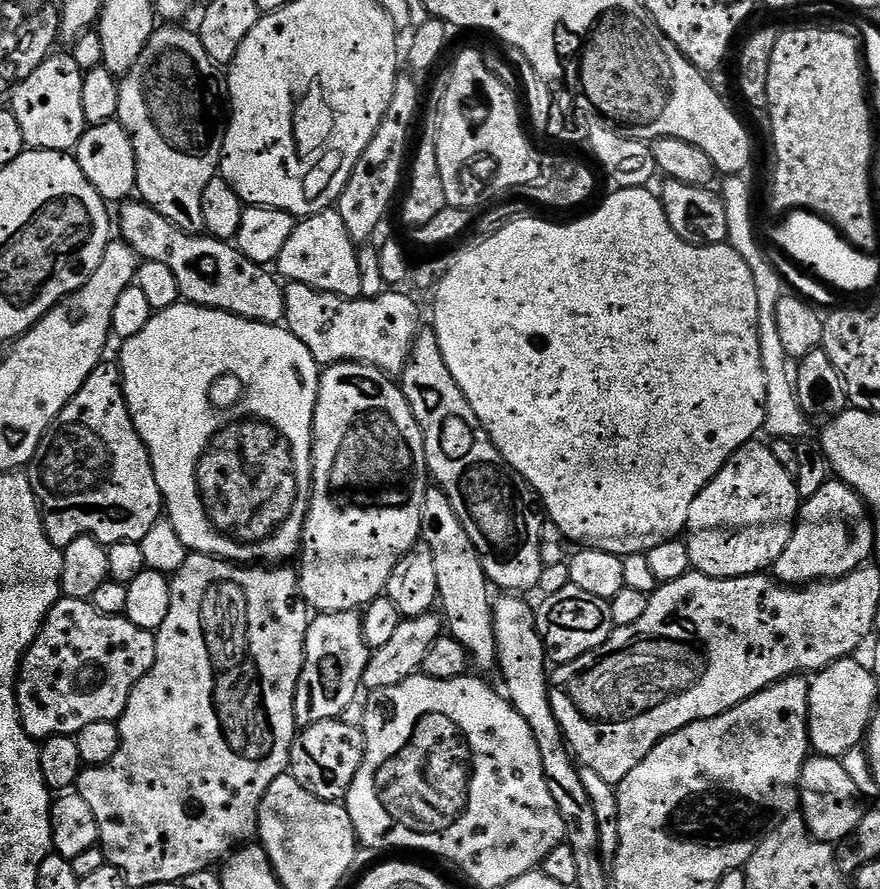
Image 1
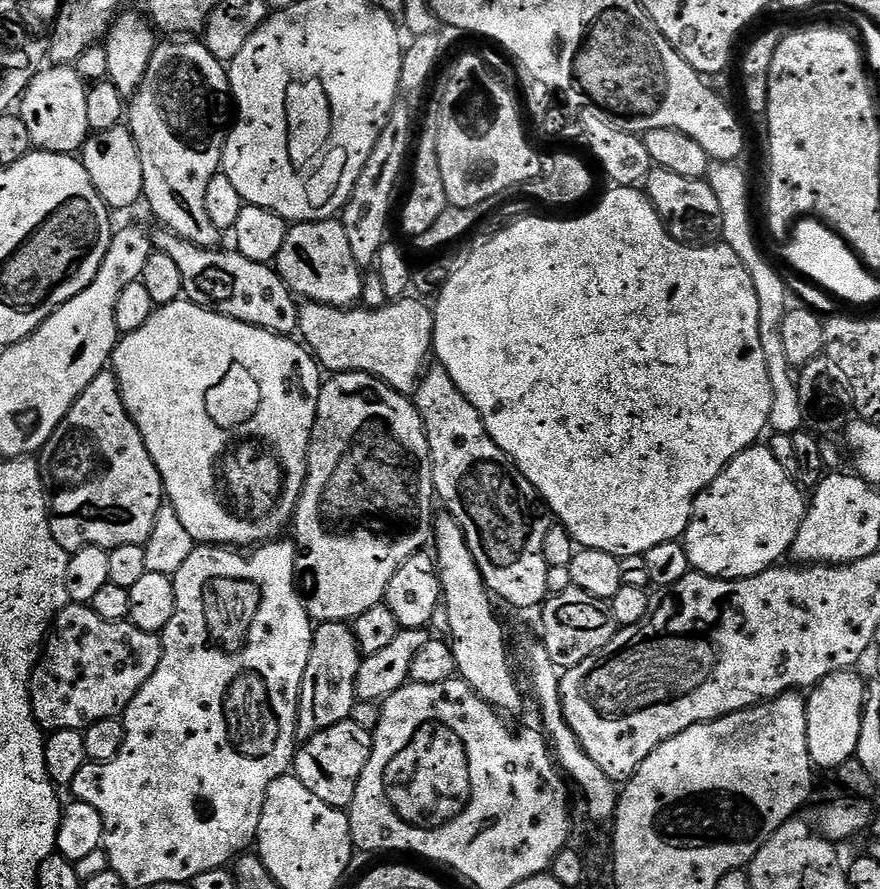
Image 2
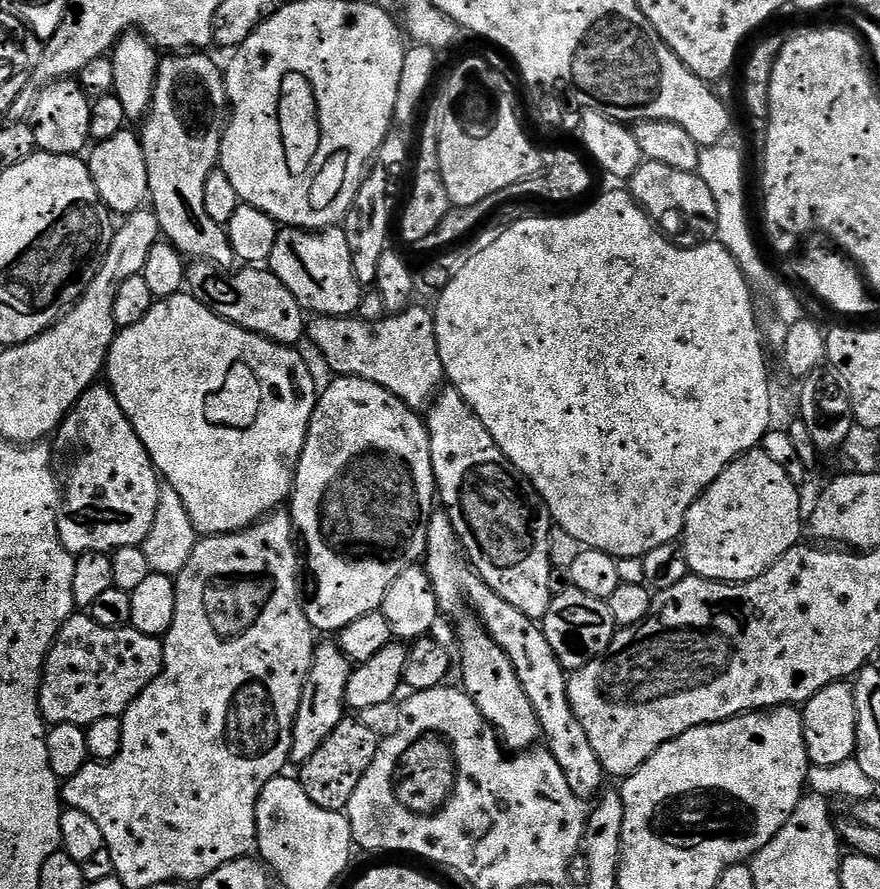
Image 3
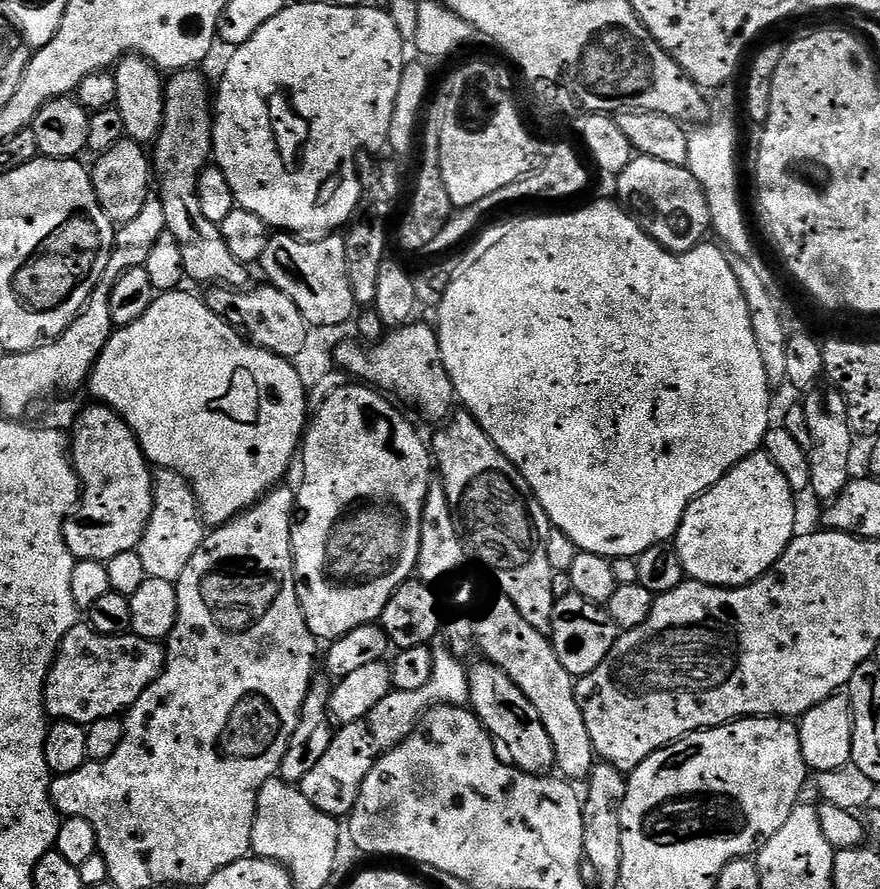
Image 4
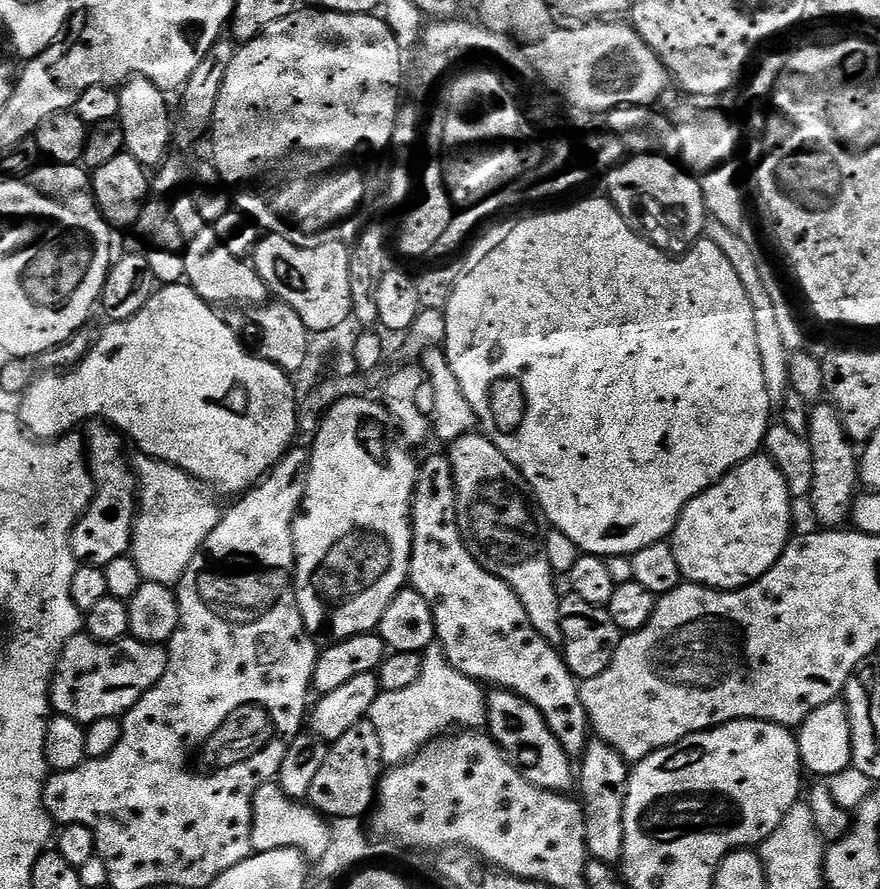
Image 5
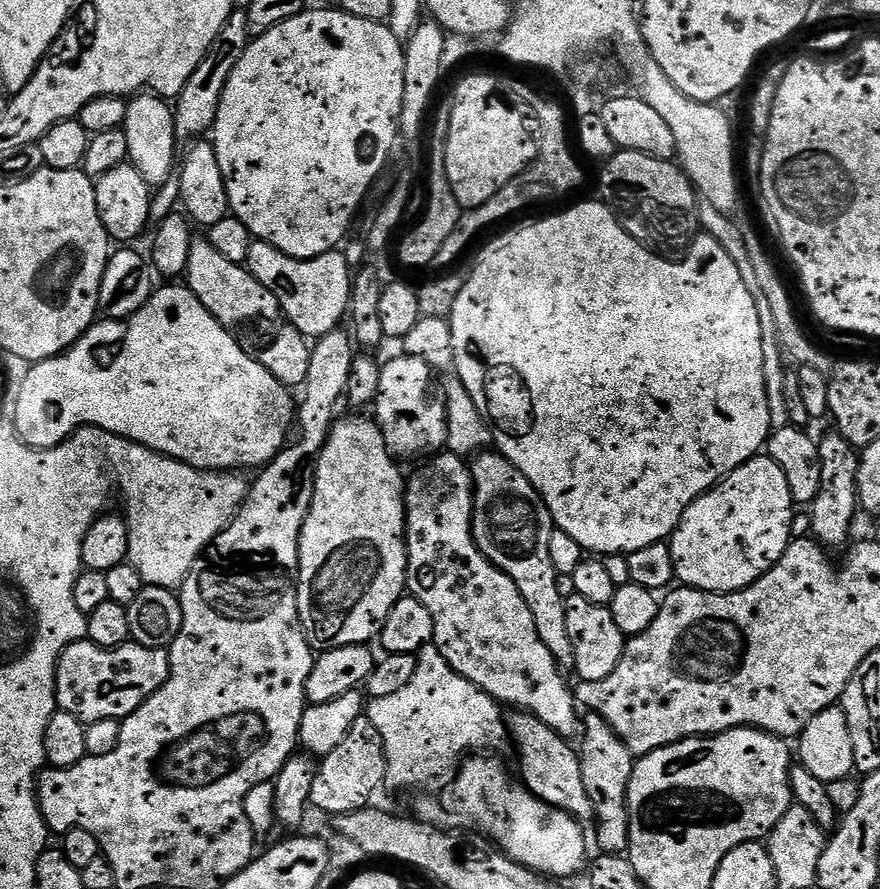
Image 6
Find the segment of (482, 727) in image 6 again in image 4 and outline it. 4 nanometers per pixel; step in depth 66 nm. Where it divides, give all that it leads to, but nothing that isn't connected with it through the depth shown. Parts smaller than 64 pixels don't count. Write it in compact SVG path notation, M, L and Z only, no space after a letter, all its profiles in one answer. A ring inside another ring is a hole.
M451 647L436 648L434 652L434 674L430 674L430 682L422 686L422 690L410 690L409 692L388 693L378 706L366 717L369 730L374 738L384 746L400 746L413 735L412 727L419 725L425 715L434 708L441 706L464 706L469 703L468 673L467 667L460 665L461 657L453 652Z

